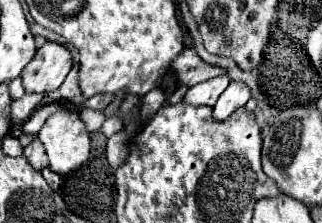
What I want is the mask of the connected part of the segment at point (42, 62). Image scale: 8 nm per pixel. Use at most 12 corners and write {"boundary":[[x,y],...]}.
{"boundary":[[45,42],[21,74],[25,92],[57,90],[73,58]]}

